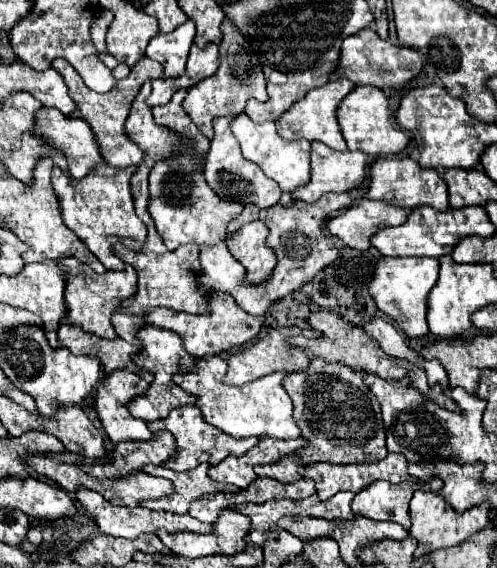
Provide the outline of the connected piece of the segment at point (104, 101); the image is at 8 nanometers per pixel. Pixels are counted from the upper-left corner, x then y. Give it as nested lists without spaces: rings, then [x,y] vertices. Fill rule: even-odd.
[[[143,56],[143,58],[131,68],[131,74],[129,74],[127,78],[119,80],[119,82],[115,84],[115,88],[113,88],[111,92],[107,92],[107,94],[97,94],[97,92],[89,90],[89,88],[83,84],[81,76],[73,70],[73,66],[71,66],[69,62],[61,60],[61,58],[57,58],[57,60],[51,64],[51,68],[55,68],[55,70],[63,76],[63,80],[65,80],[65,84],[67,84],[67,88],[69,88],[69,96],[71,96],[73,102],[77,104],[75,116],[77,116],[77,118],[83,118],[85,122],[89,122],[89,126],[91,126],[91,130],[93,130],[93,134],[95,134],[95,138],[97,138],[97,146],[101,146],[101,156],[105,158],[105,162],[107,162],[109,166],[117,166],[117,168],[125,168],[125,166],[131,166],[131,164],[139,164],[139,162],[143,160],[143,152],[141,152],[141,148],[139,148],[135,142],[131,142],[131,140],[125,136],[125,120],[127,120],[131,102],[135,100],[139,88],[141,88],[147,80],[161,78],[161,72],[163,72],[163,70],[161,70],[161,64],[155,62],[155,60],[151,60],[151,58],[147,58],[147,56]]]

